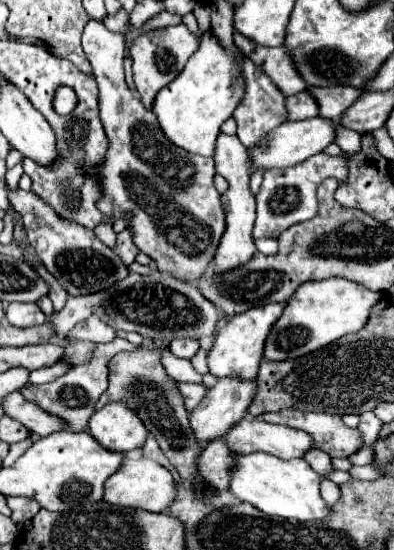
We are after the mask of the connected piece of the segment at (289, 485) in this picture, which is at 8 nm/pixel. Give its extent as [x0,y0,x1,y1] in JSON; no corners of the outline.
[228,453,328,521]

